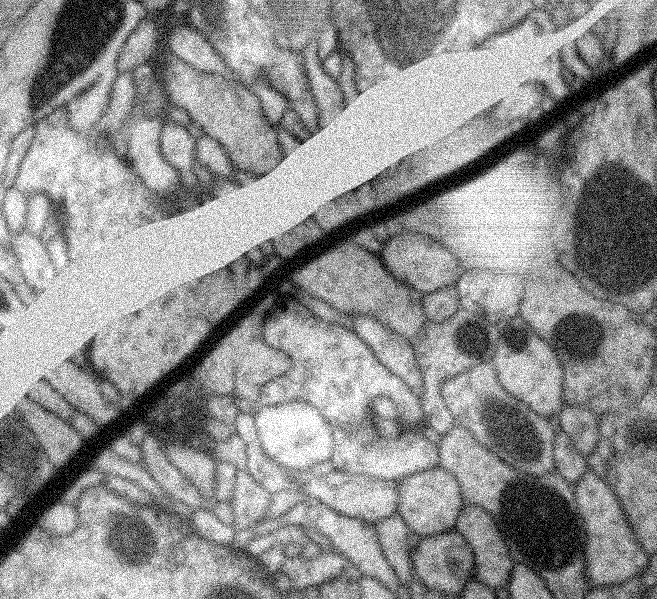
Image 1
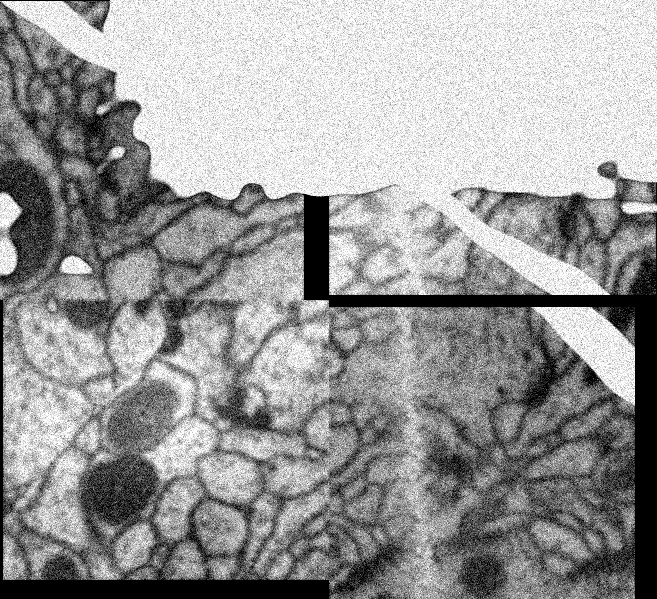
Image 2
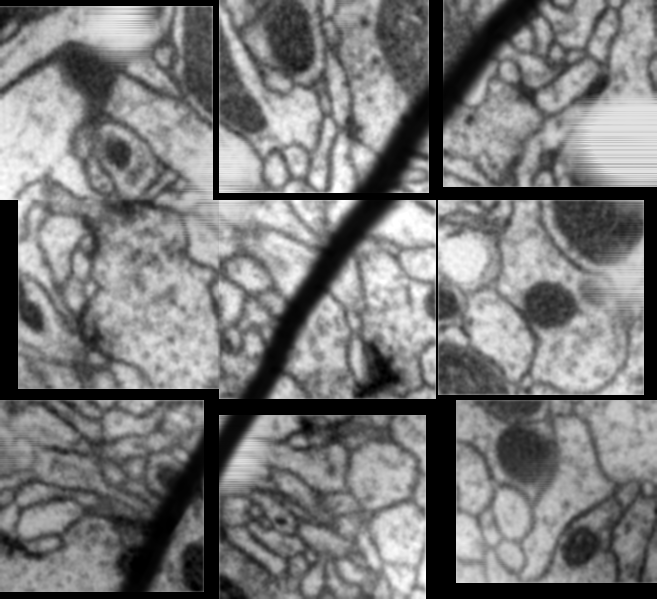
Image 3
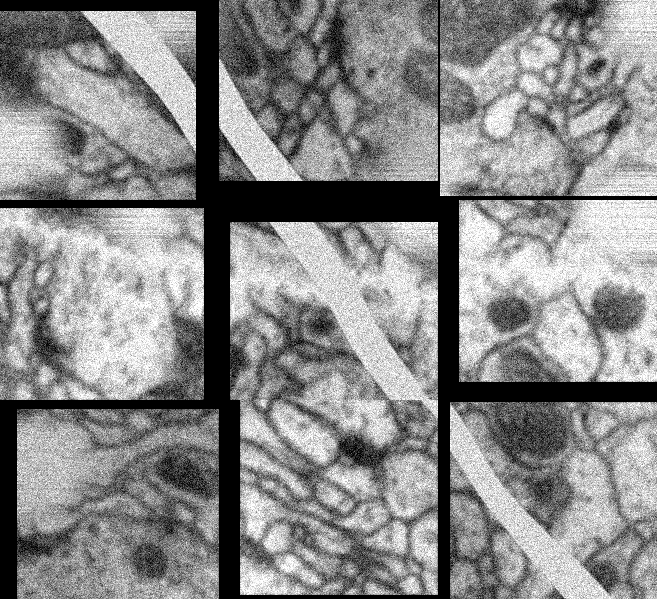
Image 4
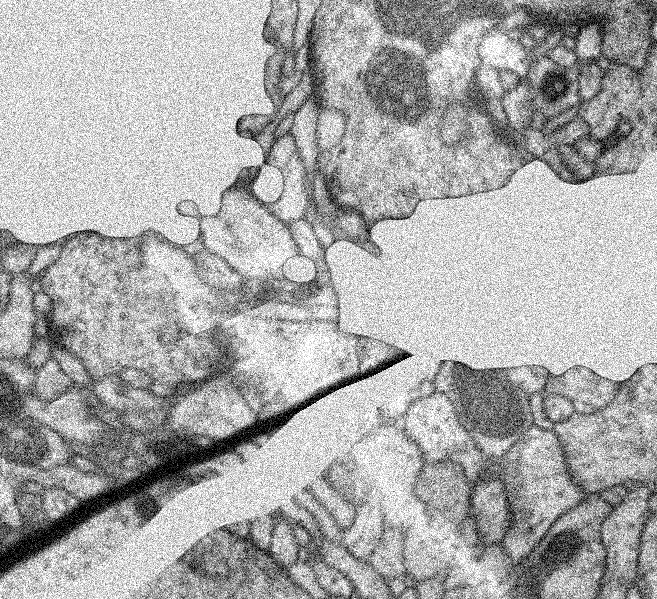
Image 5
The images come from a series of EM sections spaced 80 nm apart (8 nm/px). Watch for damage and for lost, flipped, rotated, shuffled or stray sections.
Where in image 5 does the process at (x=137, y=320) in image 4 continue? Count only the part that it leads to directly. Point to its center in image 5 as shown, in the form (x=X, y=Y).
(x=109, y=313)

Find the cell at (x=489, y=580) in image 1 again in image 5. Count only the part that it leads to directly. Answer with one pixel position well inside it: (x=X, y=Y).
(x=445, y=484)

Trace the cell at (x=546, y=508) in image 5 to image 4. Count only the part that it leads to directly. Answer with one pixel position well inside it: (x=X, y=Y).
(x=589, y=519)

